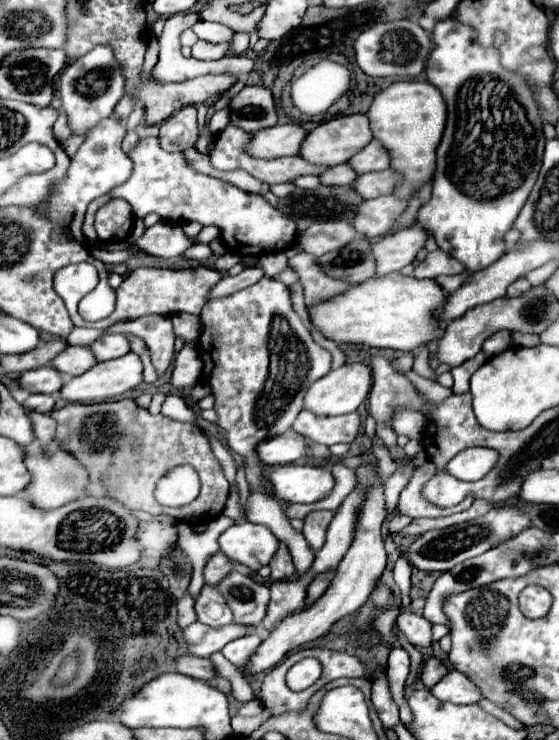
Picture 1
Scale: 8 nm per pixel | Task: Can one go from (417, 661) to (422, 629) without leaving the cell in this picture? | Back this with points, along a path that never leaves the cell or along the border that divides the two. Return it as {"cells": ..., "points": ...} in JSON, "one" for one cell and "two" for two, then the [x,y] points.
{"cells":"two","points":[[397,621],[397,625],[400,631],[408,639],[410,644],[416,647]]}

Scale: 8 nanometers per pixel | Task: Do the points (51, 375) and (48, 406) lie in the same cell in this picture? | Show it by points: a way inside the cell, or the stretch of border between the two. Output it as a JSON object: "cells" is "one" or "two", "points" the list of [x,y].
{"cells":"two","points":[[26,394],[39,394],[41,392],[49,392],[51,395],[58,396]]}

